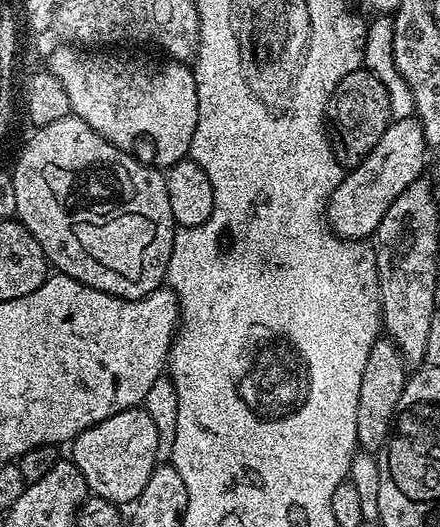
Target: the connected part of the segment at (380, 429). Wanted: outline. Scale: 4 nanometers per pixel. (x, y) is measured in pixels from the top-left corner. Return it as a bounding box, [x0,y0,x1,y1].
[355,337,407,452]

